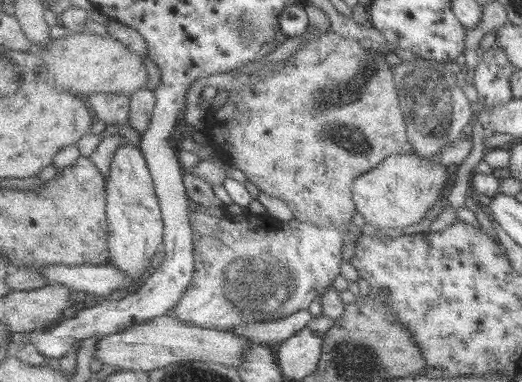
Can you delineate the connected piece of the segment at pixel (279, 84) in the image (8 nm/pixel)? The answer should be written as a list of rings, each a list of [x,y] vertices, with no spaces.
[[[328,27],[318,37],[306,40],[301,49],[296,50],[287,61],[278,65],[276,72],[266,75],[262,81],[252,83],[251,85],[242,87],[241,90],[229,93],[228,100],[222,104],[219,109],[212,110],[214,114],[210,114],[214,129],[211,139],[220,140],[222,150],[224,150],[227,159],[233,162],[240,170],[246,173],[248,180],[252,182],[260,191],[281,198],[292,208],[295,218],[302,222],[308,222],[320,228],[330,228],[335,226],[342,235],[344,235],[344,244],[346,246],[343,254],[343,261],[352,262],[358,239],[352,238],[350,228],[352,228],[352,216],[356,214],[357,204],[352,194],[352,185],[356,178],[361,174],[367,173],[375,169],[383,158],[390,157],[394,154],[412,154],[414,148],[407,141],[406,122],[402,122],[402,110],[400,110],[400,98],[398,91],[395,89],[393,82],[393,74],[390,74],[390,66],[384,62],[382,53],[376,53],[373,48],[366,49],[360,46],[359,40],[348,40],[342,38],[340,34],[336,34],[333,29]]]

